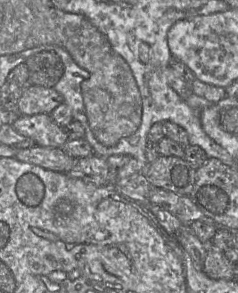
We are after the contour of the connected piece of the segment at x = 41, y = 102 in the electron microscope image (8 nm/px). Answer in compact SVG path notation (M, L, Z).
M29 84L17 104L17 111L24 116L50 114L64 99L54 87L46 88Z

